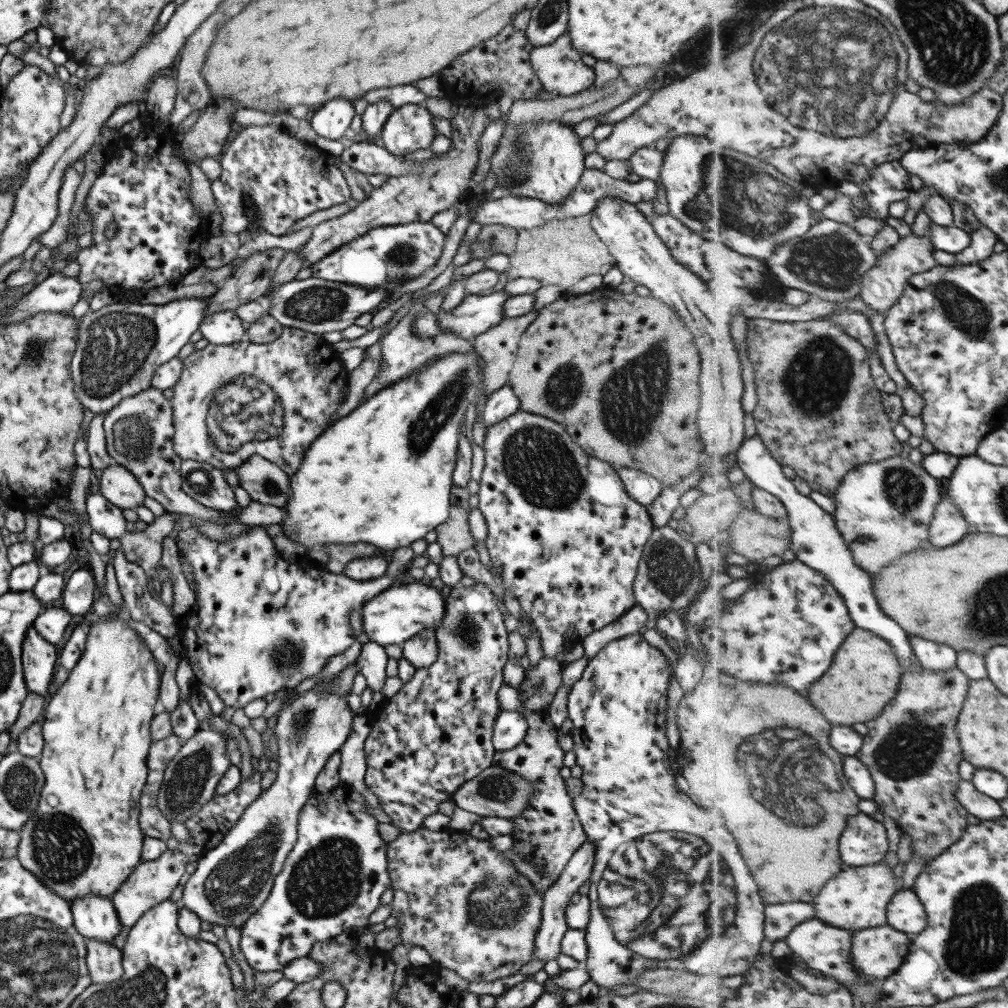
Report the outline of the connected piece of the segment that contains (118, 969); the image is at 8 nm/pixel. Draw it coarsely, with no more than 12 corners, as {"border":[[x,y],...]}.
{"border":[[86,940],[84,963],[91,983],[122,975],[121,951]]}

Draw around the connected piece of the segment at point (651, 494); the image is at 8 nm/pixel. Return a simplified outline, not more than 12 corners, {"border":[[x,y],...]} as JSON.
{"border":[[614,466],[629,498],[653,502],[661,481],[637,469]]}

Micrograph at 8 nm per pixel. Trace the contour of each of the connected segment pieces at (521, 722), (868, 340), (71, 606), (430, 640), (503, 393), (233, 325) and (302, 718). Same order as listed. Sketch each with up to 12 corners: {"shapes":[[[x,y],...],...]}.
{"shapes":[[[499,711],[491,728],[495,751],[517,746],[527,732],[519,711]],[[854,310],[829,319],[877,352],[877,334],[869,318]],[[89,570],[67,578],[58,605],[70,615],[92,610],[95,581]],[[431,630],[415,634],[400,646],[402,658],[416,670],[436,660]],[[508,385],[486,398],[482,408],[485,429],[520,410]],[[231,310],[205,316],[198,330],[208,344],[246,340]],[[336,674],[278,710],[274,781],[185,877],[179,902],[240,928],[295,844],[356,715]]]}

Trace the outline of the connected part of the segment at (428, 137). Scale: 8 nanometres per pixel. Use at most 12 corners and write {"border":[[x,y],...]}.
{"border":[[422,104],[392,109],[379,143],[400,157],[438,134]]}

